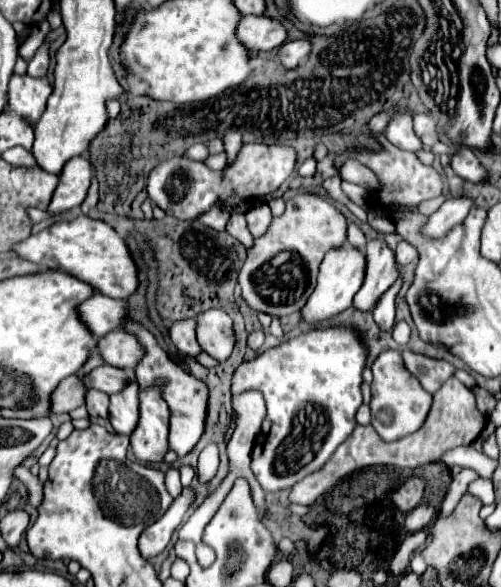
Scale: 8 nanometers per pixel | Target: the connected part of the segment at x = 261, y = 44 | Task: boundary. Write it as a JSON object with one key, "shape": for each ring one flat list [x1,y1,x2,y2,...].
{"shape":[[242,17,236,27,236,39,248,51,270,51,286,41,286,29,270,17]]}

